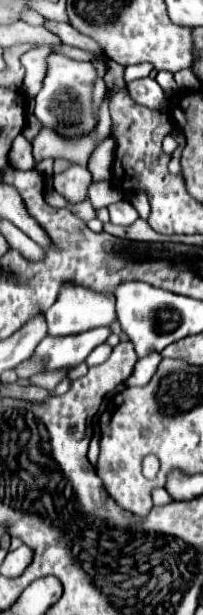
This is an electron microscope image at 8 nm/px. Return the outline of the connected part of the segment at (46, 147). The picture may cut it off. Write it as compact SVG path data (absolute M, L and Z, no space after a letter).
M41 127L41 131L33 139L33 157L37 163L47 157L61 157L67 161L75 161L79 165L87 165L95 147L97 143L91 133L65 137L57 131L51 131L49 127Z

